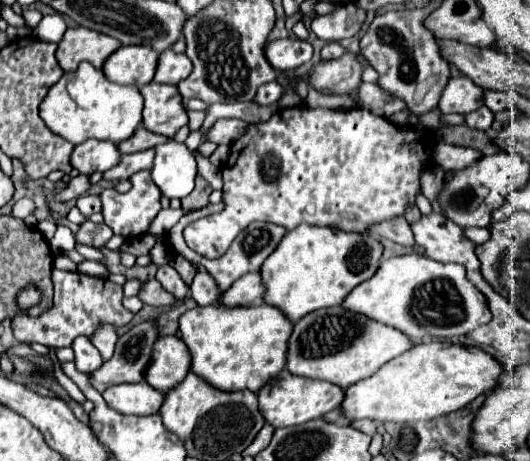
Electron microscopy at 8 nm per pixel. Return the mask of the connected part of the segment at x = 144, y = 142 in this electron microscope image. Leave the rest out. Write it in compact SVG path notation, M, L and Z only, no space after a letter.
M138 127L136 133L134 133L130 139L118 143L118 149L120 149L122 153L136 153L136 151L152 149L152 147L156 147L156 145L160 145L160 143L166 143L166 141L170 141L170 139L164 137L164 135L154 135L154 133L150 133L148 129L144 129L144 127Z

